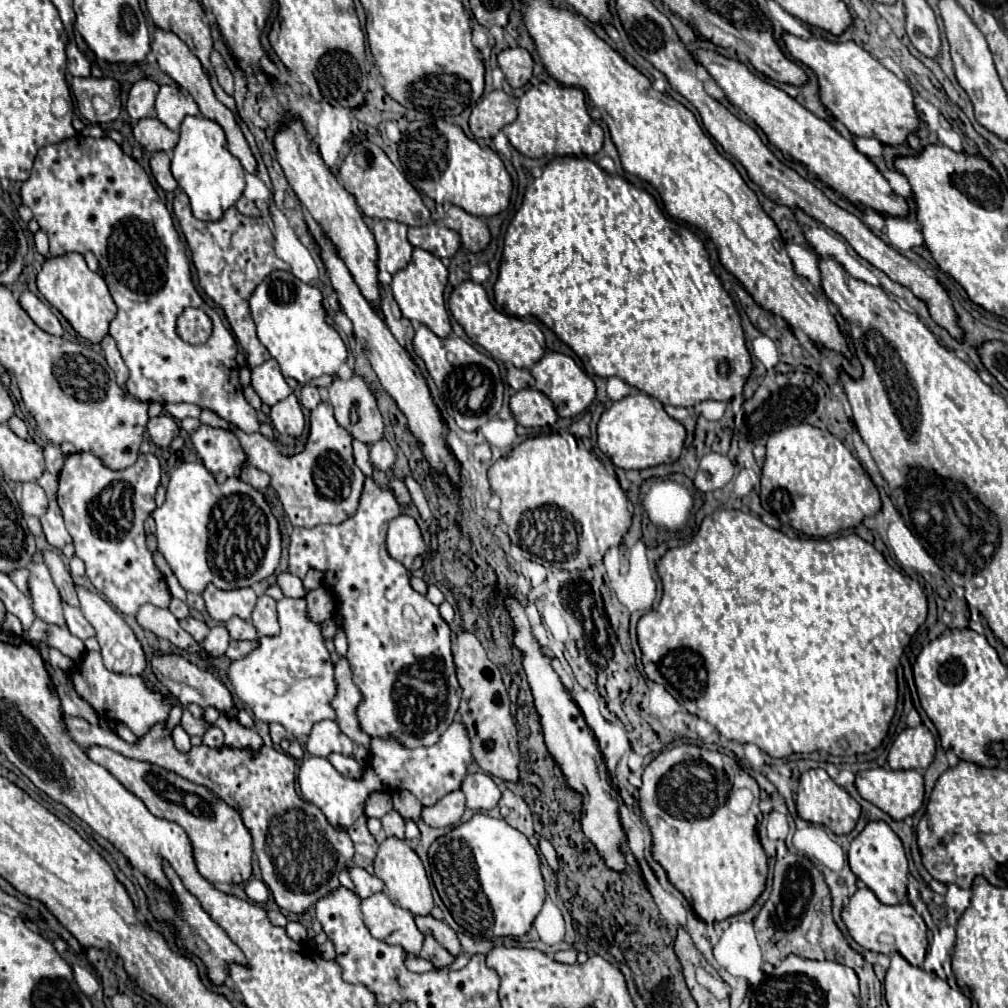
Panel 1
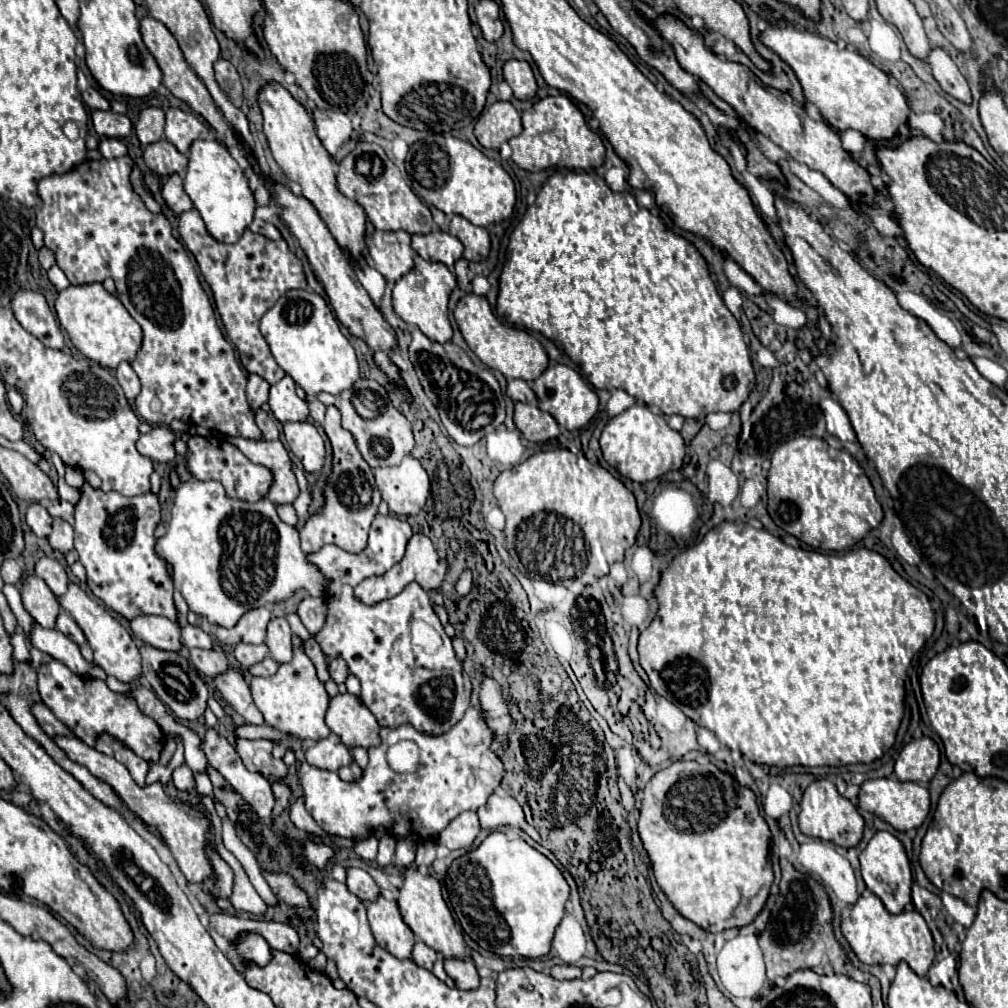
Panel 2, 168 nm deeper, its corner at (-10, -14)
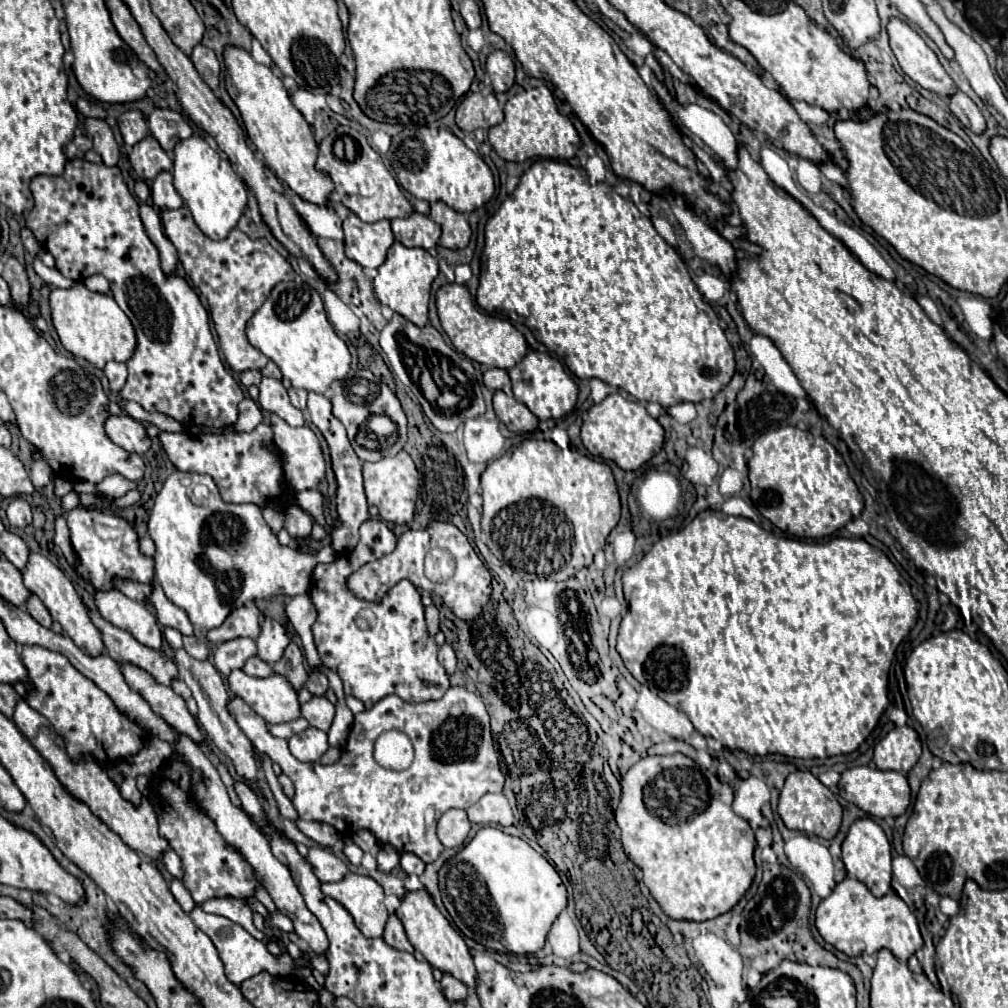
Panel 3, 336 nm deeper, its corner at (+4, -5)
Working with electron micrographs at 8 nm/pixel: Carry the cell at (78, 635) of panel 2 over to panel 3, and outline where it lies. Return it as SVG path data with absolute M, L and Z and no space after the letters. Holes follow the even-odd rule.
M29 595L27 603L25 603L25 611L27 611L37 623L41 623L43 627L51 627L51 621L53 621L53 619L51 619L47 607L41 603L41 599L39 599L37 595Z

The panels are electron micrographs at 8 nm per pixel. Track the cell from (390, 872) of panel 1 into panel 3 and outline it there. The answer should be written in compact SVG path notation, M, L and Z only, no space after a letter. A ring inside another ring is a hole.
M425 889L407 893L401 899L401 907L397 909L397 917L401 919L405 933L411 941L411 945L415 947L415 951L419 951L433 969L439 969L441 973L453 975L469 989L477 987L477 969L473 965L473 957L469 953L469 947L465 945L463 937L451 927L451 923L443 917L443 913L435 907L431 895Z

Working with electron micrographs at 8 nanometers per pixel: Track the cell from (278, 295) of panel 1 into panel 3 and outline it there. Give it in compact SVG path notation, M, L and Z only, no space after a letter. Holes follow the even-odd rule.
M279 283L247 323L247 337L253 347L277 363L283 377L297 389L325 393L333 381L341 381L351 369L351 353L345 341L333 331L319 293L307 283Z

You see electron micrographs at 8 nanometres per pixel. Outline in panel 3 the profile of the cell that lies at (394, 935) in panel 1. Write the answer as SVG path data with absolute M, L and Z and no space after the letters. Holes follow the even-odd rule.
M347 873L341 881L321 883L321 891L351 913L355 925L365 937L383 935L389 913L383 903L383 887L375 879Z

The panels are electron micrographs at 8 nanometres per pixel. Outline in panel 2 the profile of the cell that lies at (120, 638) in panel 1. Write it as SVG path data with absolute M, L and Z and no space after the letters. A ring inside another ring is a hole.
M69 584L67 594L63 594L59 598L59 604L71 612L71 616L75 618L75 622L79 624L79 628L85 632L89 646L95 652L95 662L109 674L115 676L119 682L135 682L141 678L143 668L141 668L141 654L139 648L135 644L135 640L131 638L131 634L103 608L99 606L87 592L83 592L77 584Z

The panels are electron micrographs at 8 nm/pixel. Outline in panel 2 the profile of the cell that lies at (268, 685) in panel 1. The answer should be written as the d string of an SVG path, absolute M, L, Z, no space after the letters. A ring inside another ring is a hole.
M293 636L293 660L287 664L279 664L277 674L269 678L253 678L251 694L267 726L289 734L295 740L321 740L331 732L325 724L329 694L325 690L325 684L319 682L317 670L303 648L305 642L299 636Z

